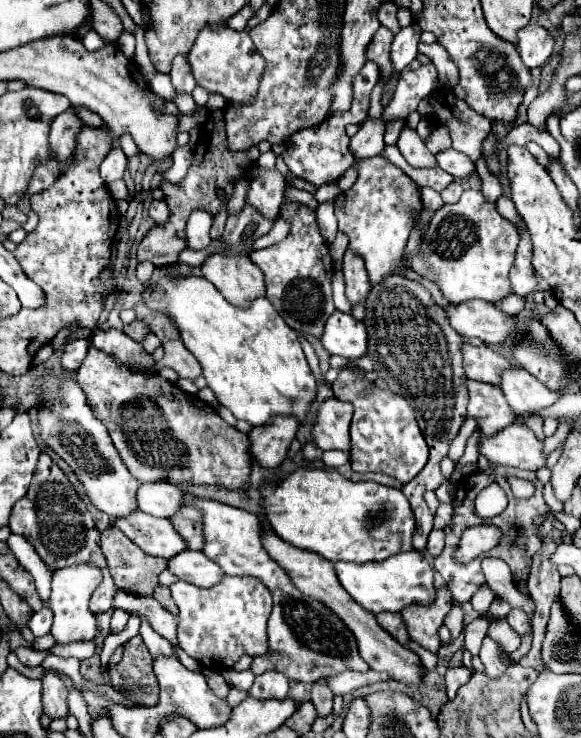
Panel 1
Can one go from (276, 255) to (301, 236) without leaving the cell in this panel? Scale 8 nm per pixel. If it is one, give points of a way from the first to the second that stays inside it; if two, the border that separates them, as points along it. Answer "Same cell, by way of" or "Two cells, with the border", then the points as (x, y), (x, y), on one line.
Same cell, by way of (289, 247)

